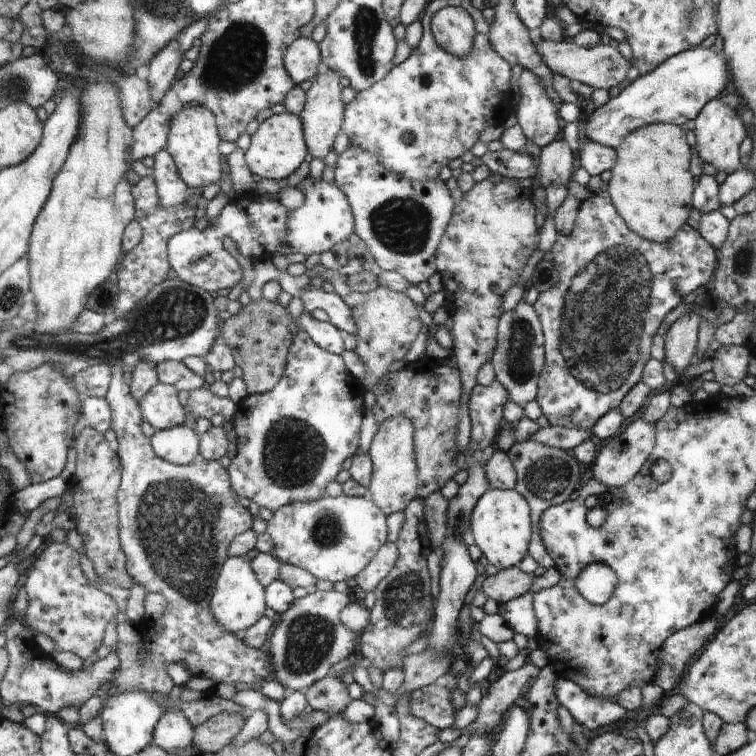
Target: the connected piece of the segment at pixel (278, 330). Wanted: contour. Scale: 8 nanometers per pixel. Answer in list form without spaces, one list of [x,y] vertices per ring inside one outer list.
[[[267,298],[243,306],[239,314],[225,320],[221,338],[231,346],[237,366],[245,372],[243,380],[251,396],[271,392],[273,388],[279,386],[279,382],[287,372],[291,348],[299,332],[301,332],[301,324],[289,314],[289,310],[283,308],[279,302],[271,302]]]

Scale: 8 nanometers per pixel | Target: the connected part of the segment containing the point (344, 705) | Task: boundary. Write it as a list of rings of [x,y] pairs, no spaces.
[[[327,676],[325,680],[313,684],[305,694],[313,710],[321,710],[331,718],[343,714],[353,702],[347,684],[341,680],[341,676]]]

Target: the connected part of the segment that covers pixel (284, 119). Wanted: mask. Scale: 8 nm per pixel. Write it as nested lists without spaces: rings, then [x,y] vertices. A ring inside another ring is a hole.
[[[291,112],[277,114],[271,120],[265,120],[259,130],[251,136],[251,146],[247,150],[247,162],[253,174],[261,178],[271,178],[271,180],[287,180],[307,158],[309,146],[307,146],[307,136],[305,136],[305,126],[303,118]]]

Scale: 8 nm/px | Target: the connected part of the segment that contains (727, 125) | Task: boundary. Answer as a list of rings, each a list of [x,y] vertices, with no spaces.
[[[715,98],[711,102],[705,104],[705,108],[701,110],[701,114],[693,120],[695,124],[695,140],[697,140],[697,156],[703,160],[703,162],[709,162],[715,170],[723,170],[729,174],[733,174],[733,170],[739,168],[739,142],[745,138],[745,132],[743,132],[743,124],[739,122],[737,114],[727,108],[721,98]]]

